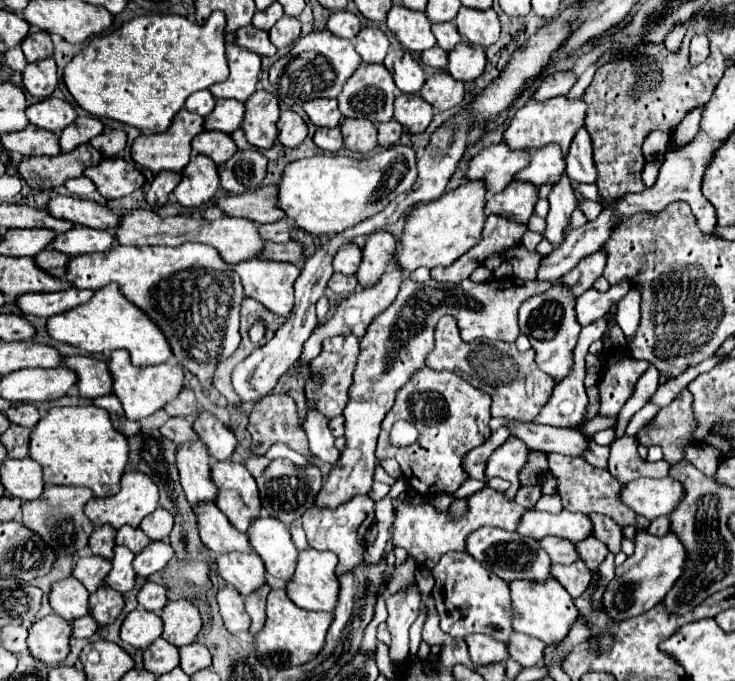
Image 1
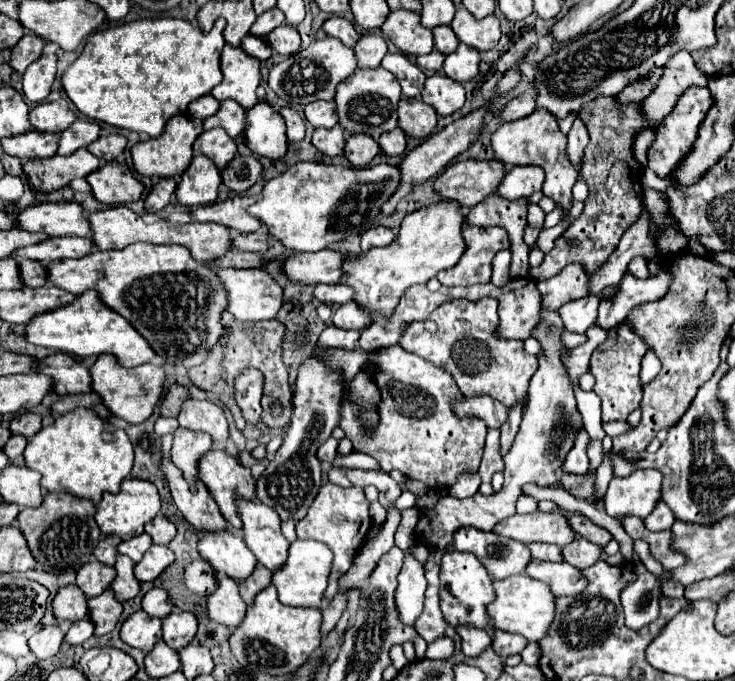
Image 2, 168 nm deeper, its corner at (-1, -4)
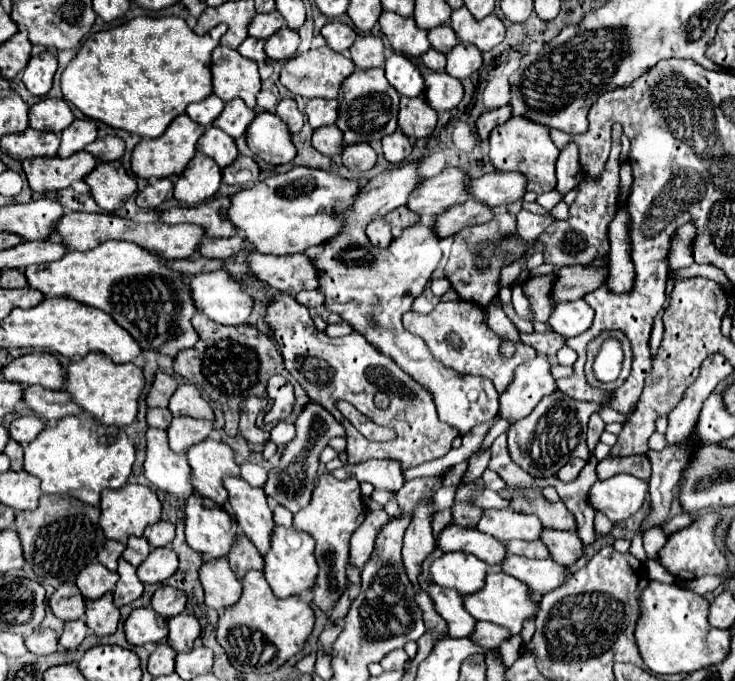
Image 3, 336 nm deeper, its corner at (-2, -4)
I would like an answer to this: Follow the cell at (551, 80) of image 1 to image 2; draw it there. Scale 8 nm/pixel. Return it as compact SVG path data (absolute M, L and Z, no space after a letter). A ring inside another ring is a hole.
M534 90L524 92L524 94L512 98L512 100L502 108L502 122L512 122L512 120L518 120L518 118L524 118L524 116L532 114L532 112L536 110L534 98L536 98L536 92L534 92Z

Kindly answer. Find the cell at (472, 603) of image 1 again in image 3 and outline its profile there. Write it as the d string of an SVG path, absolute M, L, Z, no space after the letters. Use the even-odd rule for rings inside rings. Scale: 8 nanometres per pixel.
M447 552L433 562L431 576L435 584L457 590L461 596L469 596L483 590L487 564L475 560L475 556L467 552Z

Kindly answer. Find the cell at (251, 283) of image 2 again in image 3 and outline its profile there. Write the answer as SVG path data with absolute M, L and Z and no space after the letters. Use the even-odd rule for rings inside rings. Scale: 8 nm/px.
M227 270L203 272L191 280L191 294L199 312L219 324L247 324L253 312L253 298Z

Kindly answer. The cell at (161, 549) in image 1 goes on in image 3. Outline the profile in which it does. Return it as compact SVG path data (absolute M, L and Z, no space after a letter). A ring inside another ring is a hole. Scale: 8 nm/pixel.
M169 546L153 548L151 554L137 568L137 576L143 584L157 584L173 576L177 570L177 556Z

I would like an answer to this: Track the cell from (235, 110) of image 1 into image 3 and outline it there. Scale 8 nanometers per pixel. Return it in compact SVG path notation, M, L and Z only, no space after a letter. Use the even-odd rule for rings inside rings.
M235 98L231 102L225 104L225 110L219 114L219 118L215 118L213 126L221 128L223 132L227 132L233 138L239 138L241 134L245 134L249 122L255 118L255 112L249 110L243 100Z

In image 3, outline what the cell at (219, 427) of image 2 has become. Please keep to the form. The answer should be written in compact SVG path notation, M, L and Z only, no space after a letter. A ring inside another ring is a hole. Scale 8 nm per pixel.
M181 382L175 390L175 396L169 400L169 410L173 416L189 416L189 418L203 418L203 420L215 420L213 408L207 400L203 400L201 392L187 382Z

